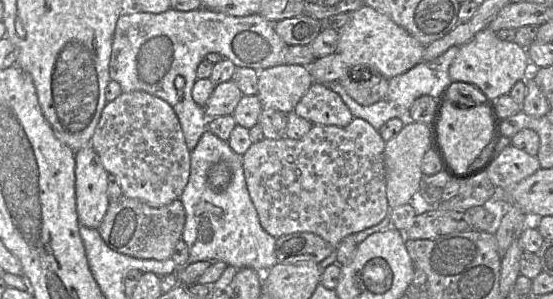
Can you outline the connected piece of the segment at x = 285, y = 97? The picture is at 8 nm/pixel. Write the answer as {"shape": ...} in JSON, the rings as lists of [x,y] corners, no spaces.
{"shape":[[[278,65],[258,73],[258,94],[263,108],[285,114],[294,108],[314,83],[310,67]]]}

